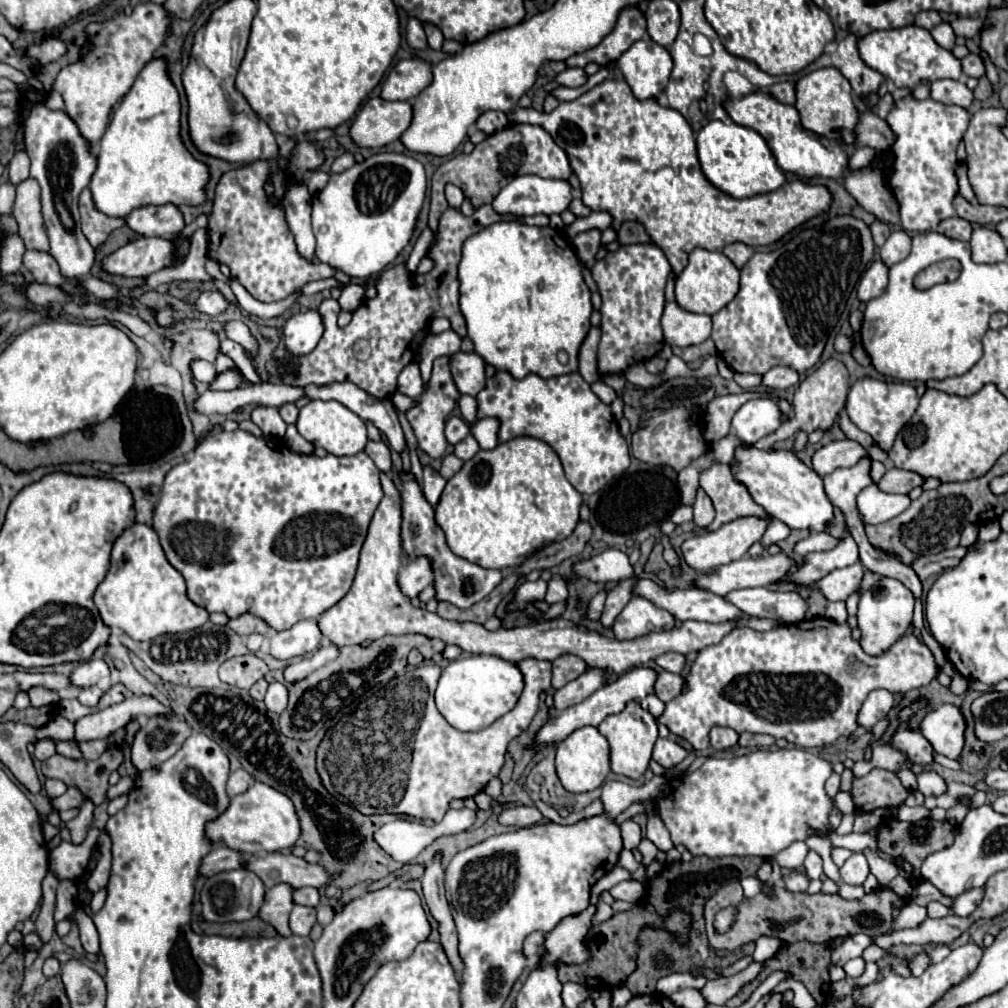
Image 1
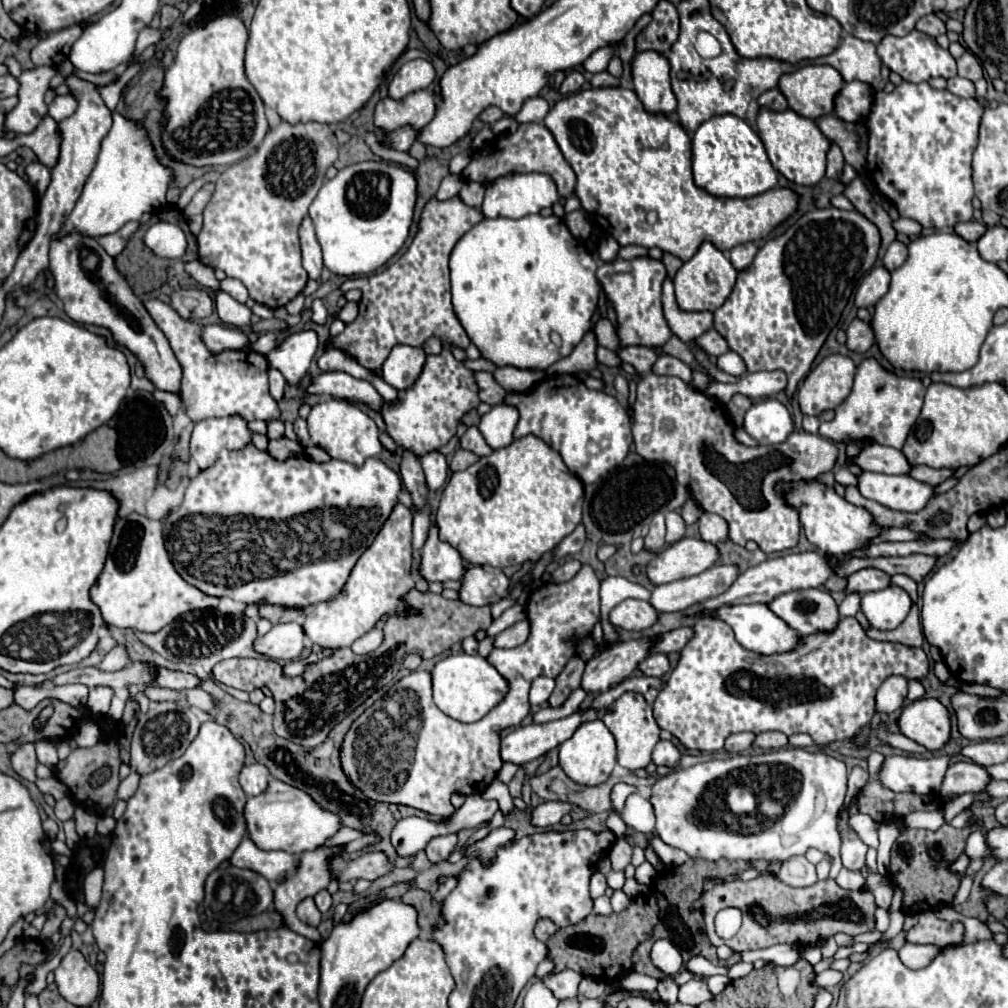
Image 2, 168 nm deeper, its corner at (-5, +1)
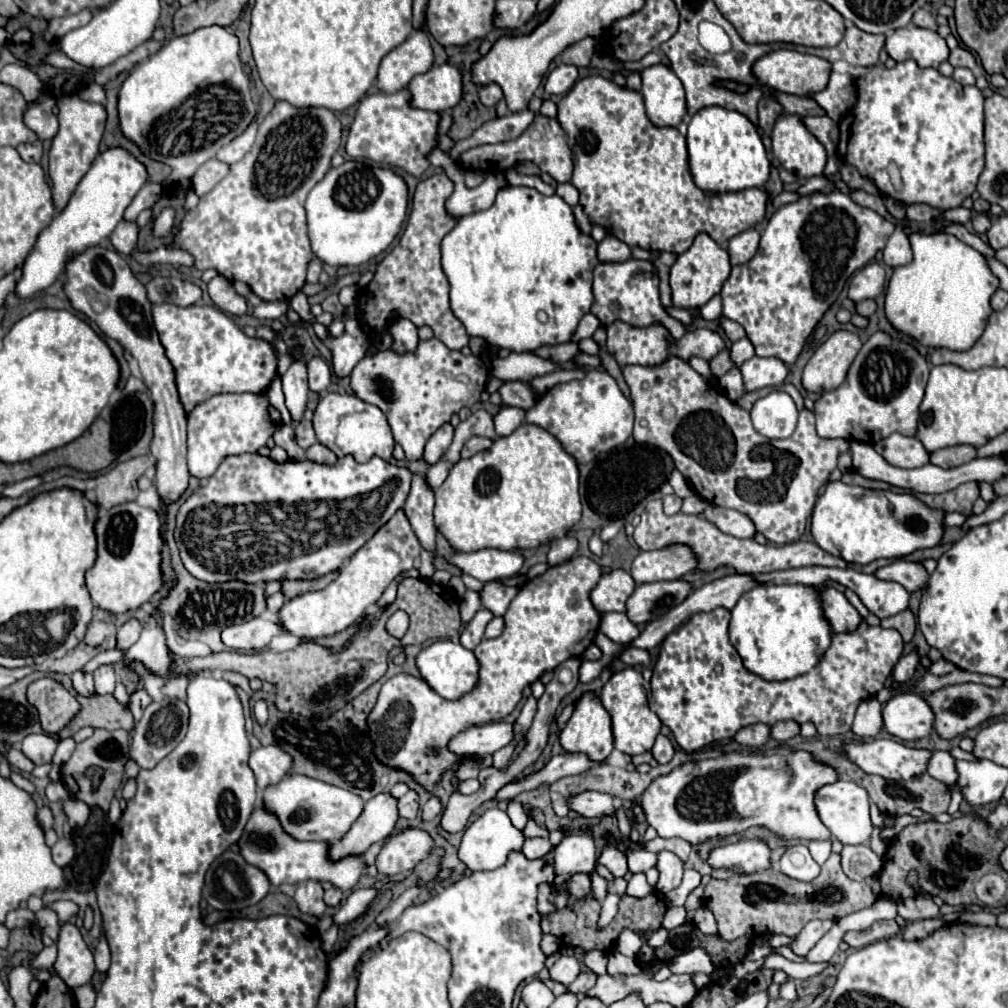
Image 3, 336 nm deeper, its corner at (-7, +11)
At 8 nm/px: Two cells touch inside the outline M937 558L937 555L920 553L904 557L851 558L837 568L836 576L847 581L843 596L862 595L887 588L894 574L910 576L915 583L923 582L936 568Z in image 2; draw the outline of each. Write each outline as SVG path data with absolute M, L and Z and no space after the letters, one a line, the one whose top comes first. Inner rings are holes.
M920 553L904 557L851 558L851 560L841 565L840 568L837 568L836 576L846 577L859 569L873 567L882 570L889 576L905 574L913 578L915 583L920 583L934 571L937 558L937 555L930 556Z
M873 567L859 569L852 572L852 574L848 574L844 579L847 581L847 587L843 596L854 593L862 595L883 590L883 588L890 585L889 574L885 574L882 570Z

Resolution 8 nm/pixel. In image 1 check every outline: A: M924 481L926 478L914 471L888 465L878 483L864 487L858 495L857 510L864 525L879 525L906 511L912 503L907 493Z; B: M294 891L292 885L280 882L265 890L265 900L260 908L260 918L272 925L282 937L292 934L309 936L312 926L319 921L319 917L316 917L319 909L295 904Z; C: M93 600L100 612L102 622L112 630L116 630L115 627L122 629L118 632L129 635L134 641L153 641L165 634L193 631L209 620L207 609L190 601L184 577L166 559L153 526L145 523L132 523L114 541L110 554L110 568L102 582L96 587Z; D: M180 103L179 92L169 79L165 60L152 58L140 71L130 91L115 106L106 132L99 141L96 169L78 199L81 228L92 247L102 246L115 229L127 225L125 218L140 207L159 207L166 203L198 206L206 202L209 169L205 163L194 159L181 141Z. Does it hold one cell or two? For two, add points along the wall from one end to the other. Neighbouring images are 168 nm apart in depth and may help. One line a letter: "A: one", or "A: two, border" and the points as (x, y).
A: two, border (877, 484), (879, 488), (886, 492), (906, 494)
B: two, border (295, 904), (288, 916), (288, 925), (293, 933)
C: one
D: two, border (88, 187), (93, 205), (98, 210), (108, 216), (124, 218)

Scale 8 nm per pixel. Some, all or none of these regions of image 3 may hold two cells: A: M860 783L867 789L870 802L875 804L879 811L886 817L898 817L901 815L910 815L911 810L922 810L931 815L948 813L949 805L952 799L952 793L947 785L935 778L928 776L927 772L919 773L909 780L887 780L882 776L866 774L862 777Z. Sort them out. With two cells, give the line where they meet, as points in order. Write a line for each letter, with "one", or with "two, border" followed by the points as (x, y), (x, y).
A: one

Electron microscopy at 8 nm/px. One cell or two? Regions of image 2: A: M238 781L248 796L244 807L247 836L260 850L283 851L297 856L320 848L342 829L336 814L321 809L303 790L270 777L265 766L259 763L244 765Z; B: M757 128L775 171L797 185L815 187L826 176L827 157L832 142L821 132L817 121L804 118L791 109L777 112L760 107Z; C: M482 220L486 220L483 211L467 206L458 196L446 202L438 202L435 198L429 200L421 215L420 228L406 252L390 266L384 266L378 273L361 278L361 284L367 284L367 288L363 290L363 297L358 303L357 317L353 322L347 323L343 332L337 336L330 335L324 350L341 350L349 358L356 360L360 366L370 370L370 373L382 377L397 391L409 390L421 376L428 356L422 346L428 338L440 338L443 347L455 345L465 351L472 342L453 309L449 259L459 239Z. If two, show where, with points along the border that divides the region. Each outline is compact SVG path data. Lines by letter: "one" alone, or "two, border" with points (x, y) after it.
A: two, border (270, 777), (262, 791), (257, 795), (250, 795), (248, 797)
B: one
C: two, border (421, 347), (405, 344), (396, 345), (382, 363), (382, 377)

